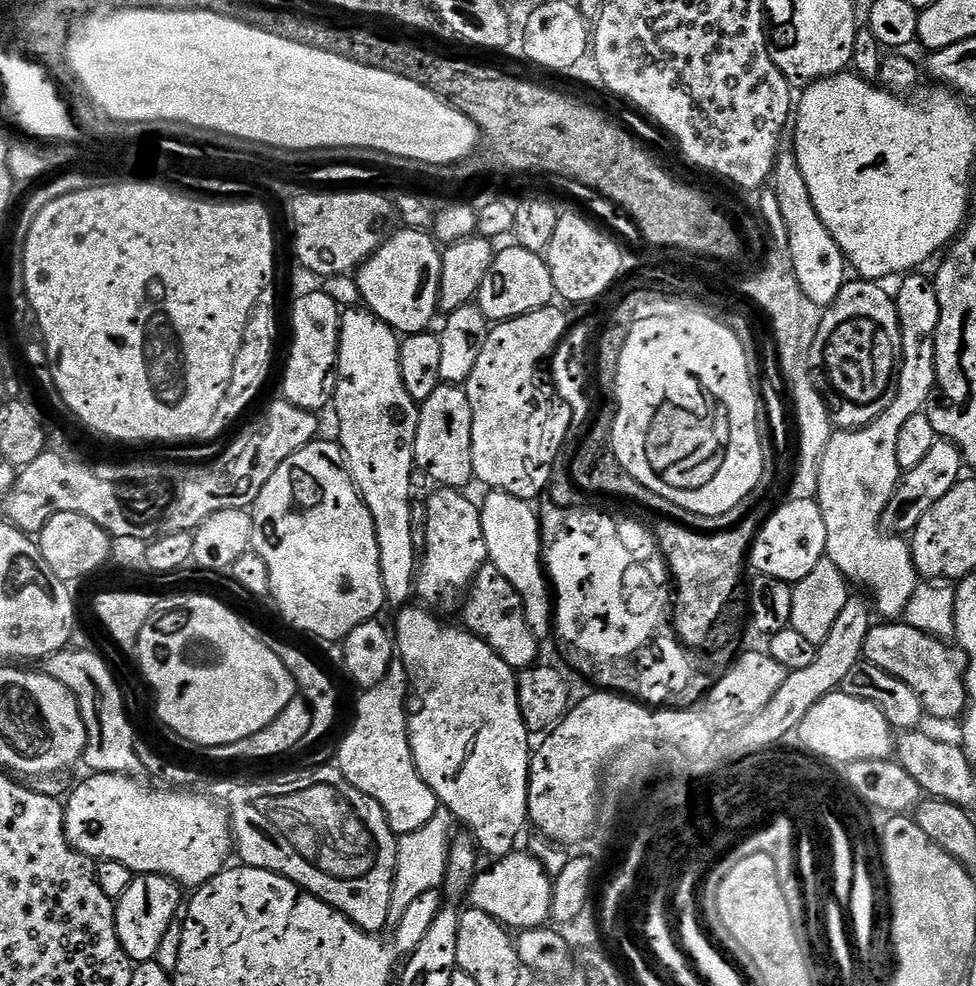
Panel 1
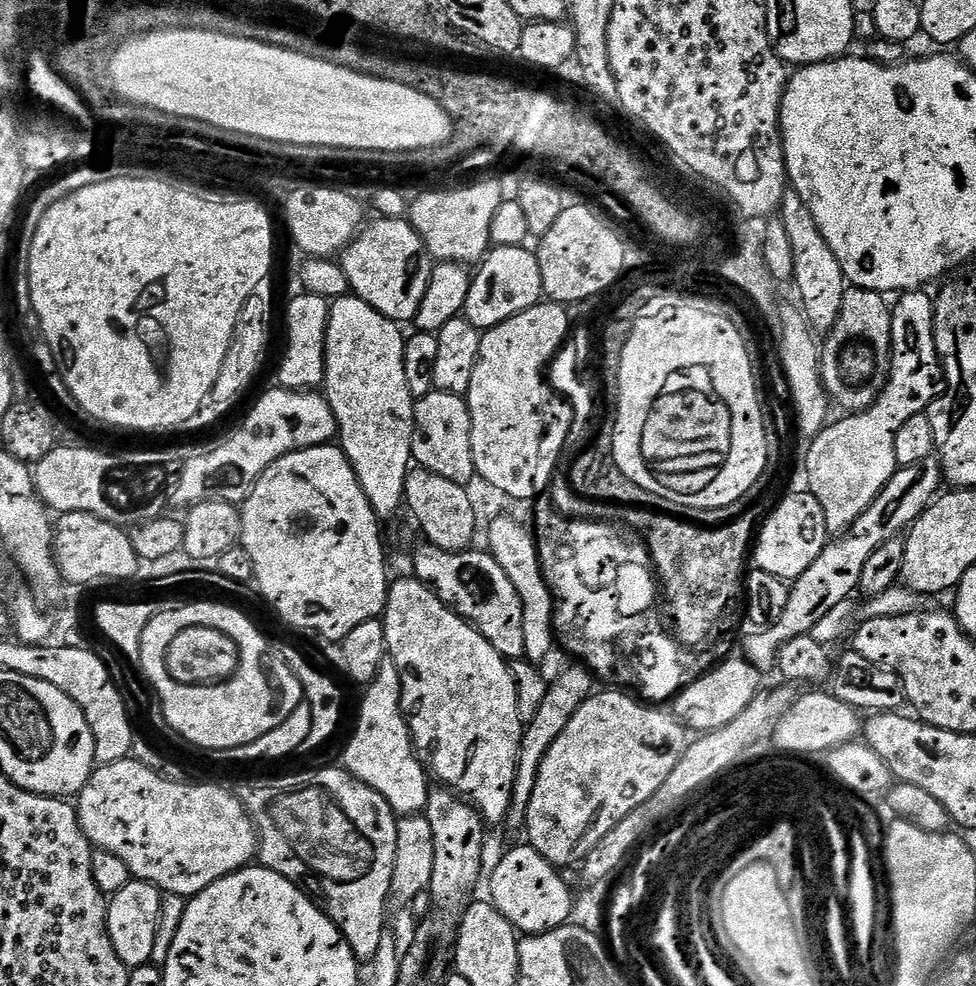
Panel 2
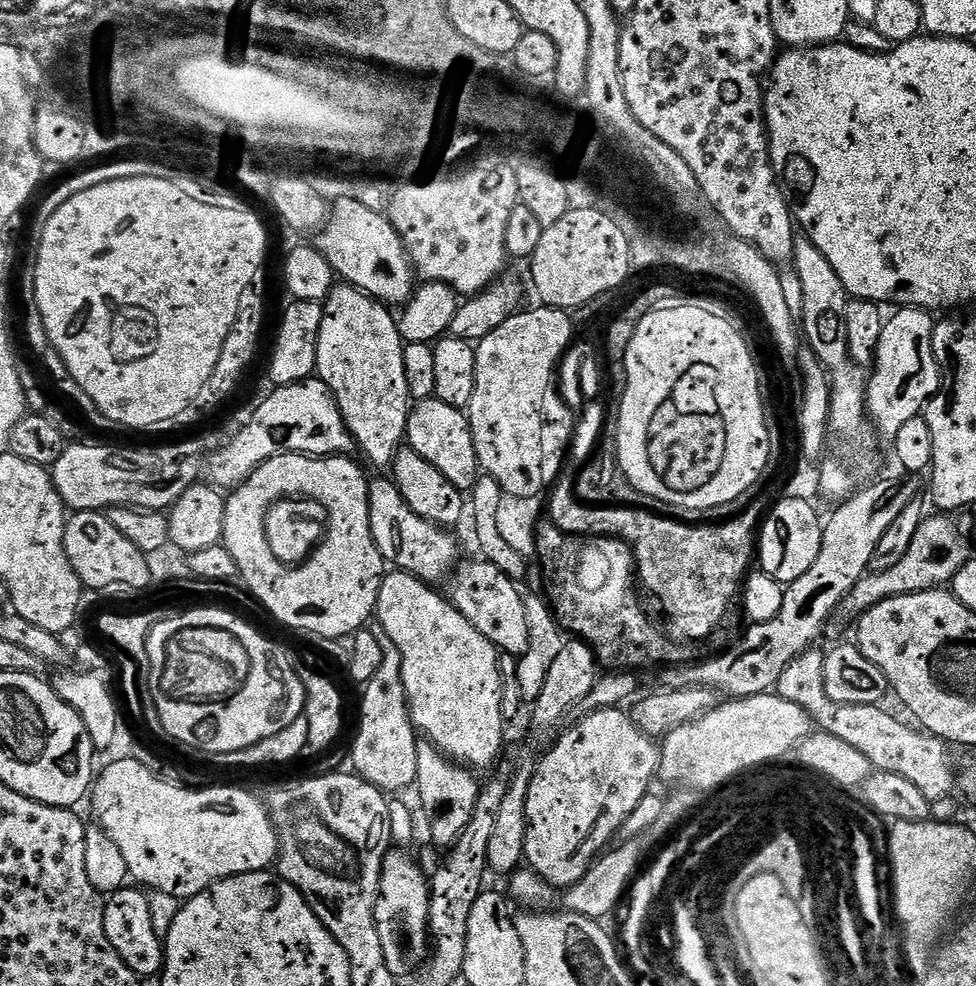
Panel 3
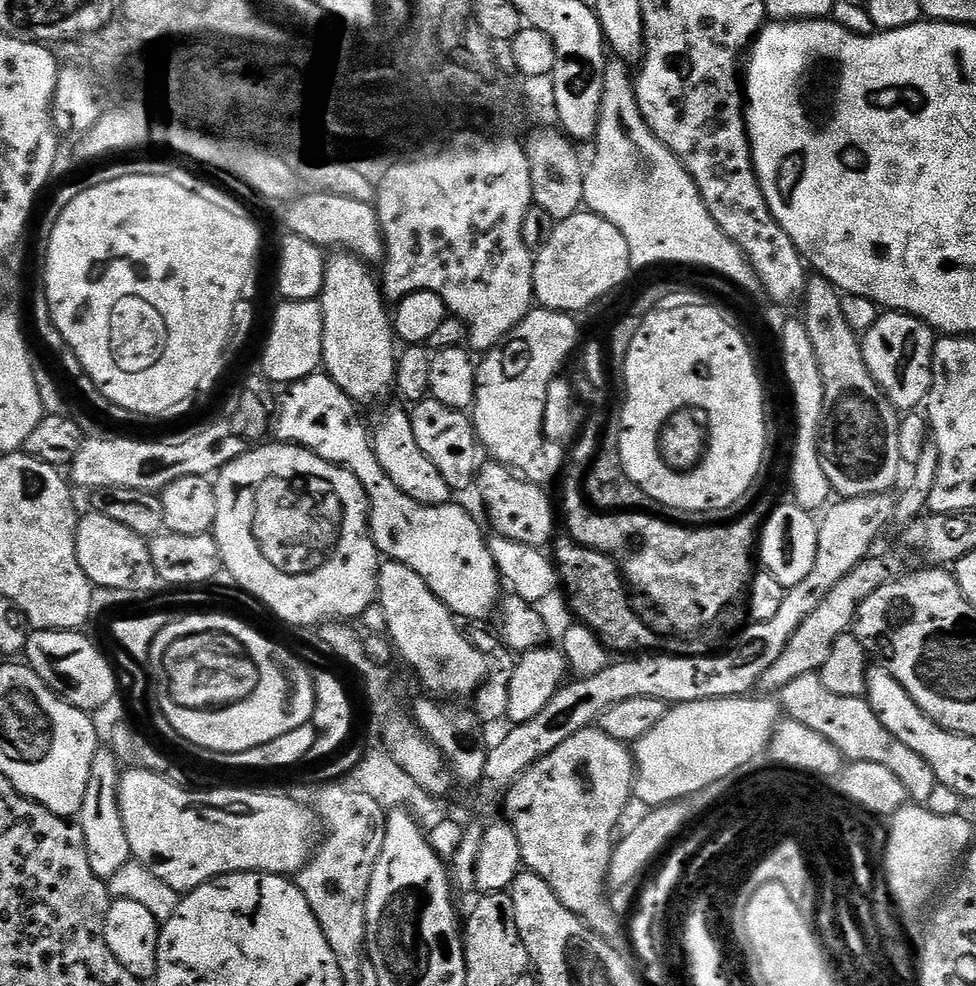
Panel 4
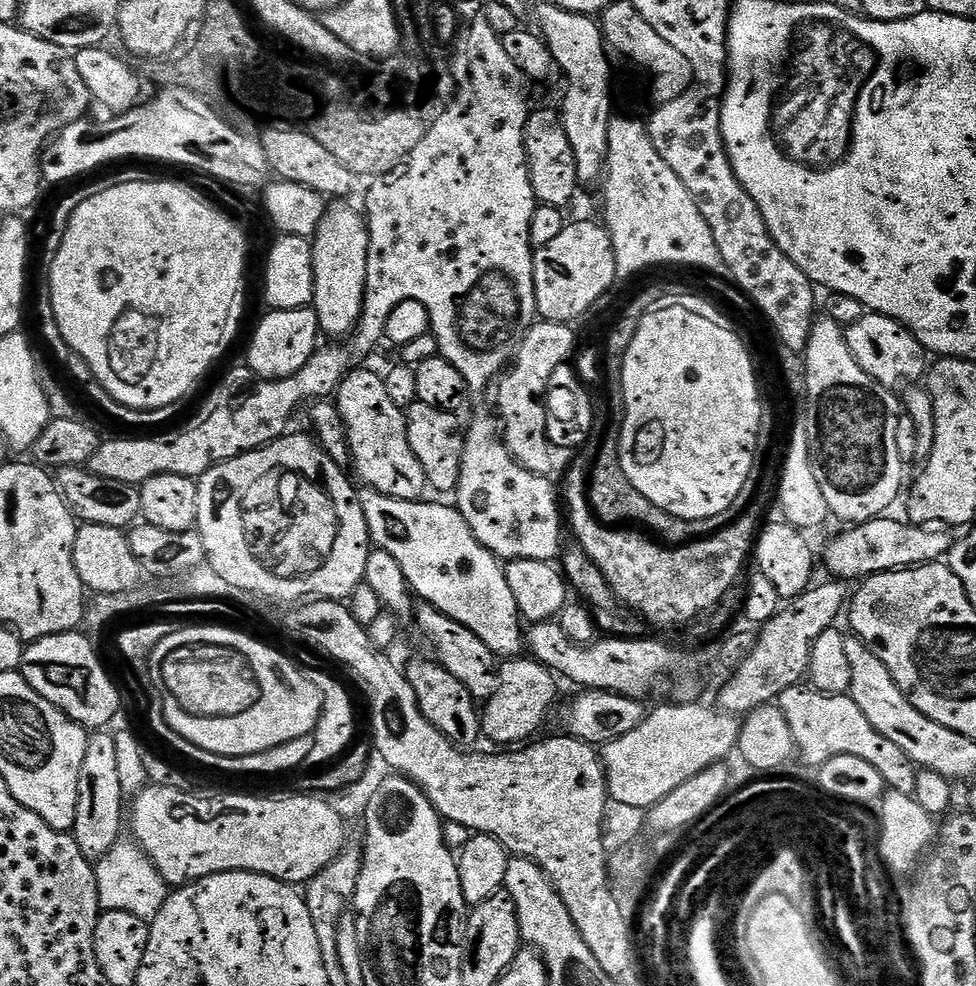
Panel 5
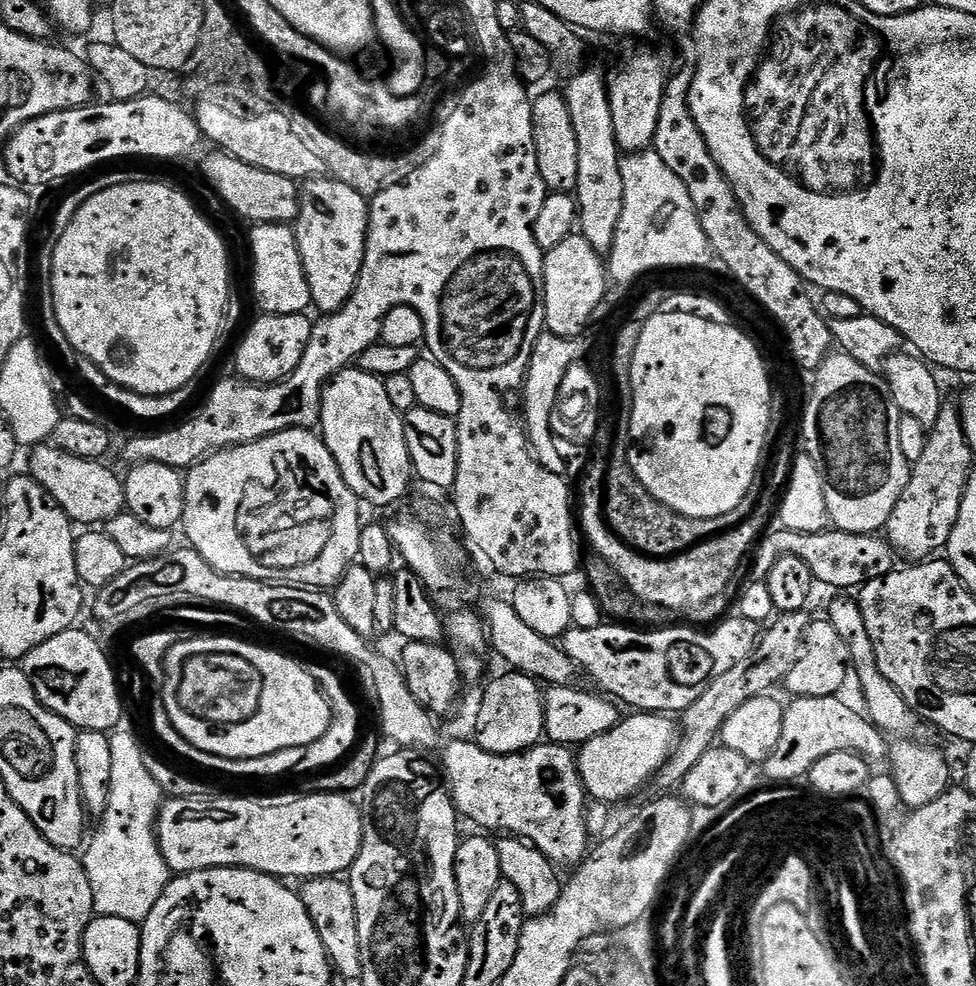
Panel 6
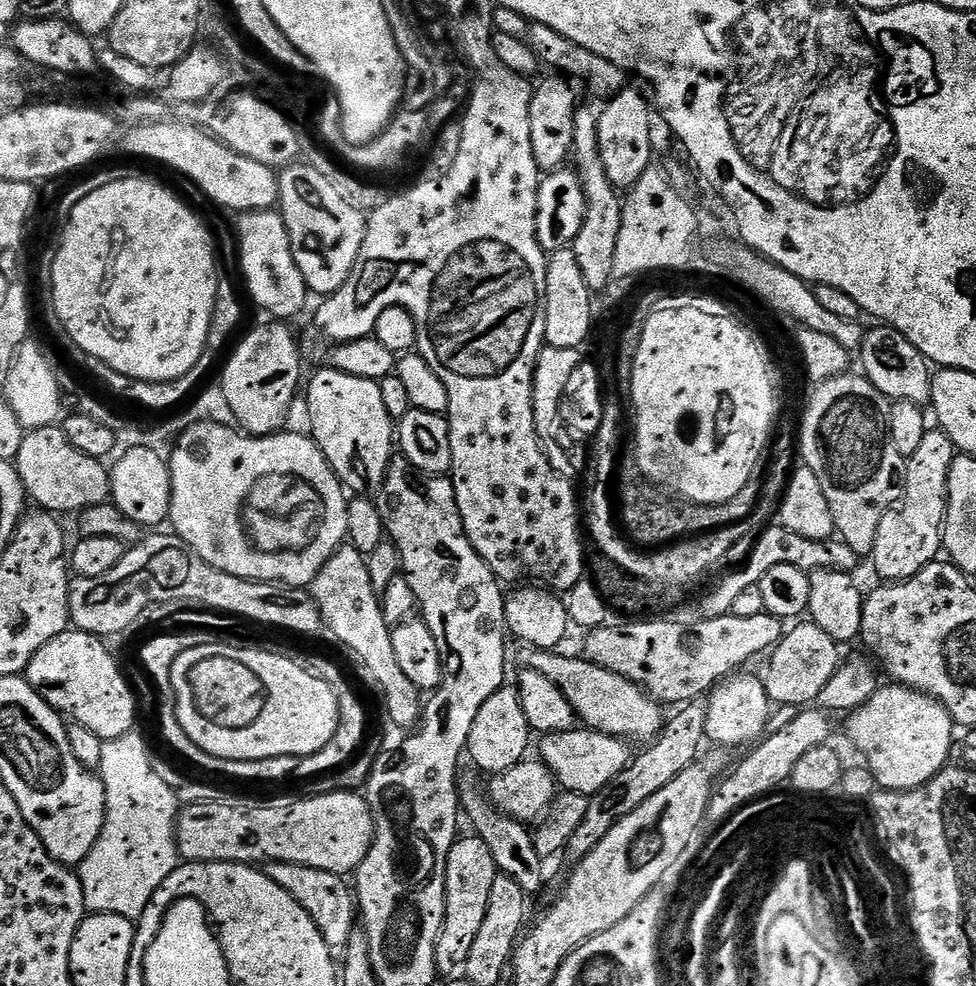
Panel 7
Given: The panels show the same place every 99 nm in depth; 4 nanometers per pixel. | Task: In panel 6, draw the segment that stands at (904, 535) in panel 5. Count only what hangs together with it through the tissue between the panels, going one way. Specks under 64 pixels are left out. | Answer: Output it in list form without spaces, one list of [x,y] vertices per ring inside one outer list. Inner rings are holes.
[[[783,526],[777,527],[777,529],[777,532],[769,531],[755,549],[755,552],[757,551],[756,565],[753,566],[752,574],[750,574],[752,580],[767,581],[774,562],[778,562],[783,556],[802,558],[802,562],[806,562],[806,566],[810,566],[813,581],[820,583],[821,580],[822,583],[829,584],[832,588],[856,590],[869,584],[874,578],[882,578],[887,572],[893,571],[894,553],[891,544],[883,535],[850,534],[835,530],[806,534]]]

